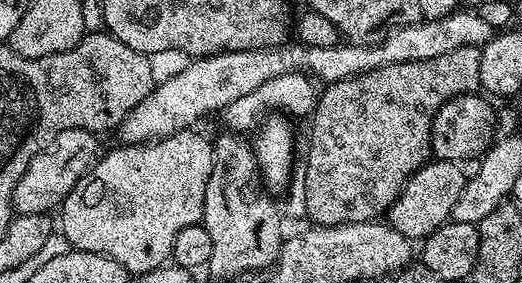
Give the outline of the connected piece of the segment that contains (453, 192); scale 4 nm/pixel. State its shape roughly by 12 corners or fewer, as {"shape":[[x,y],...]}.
{"shape":[[433,159],[409,176],[387,214],[410,239],[453,216],[467,173]]}

